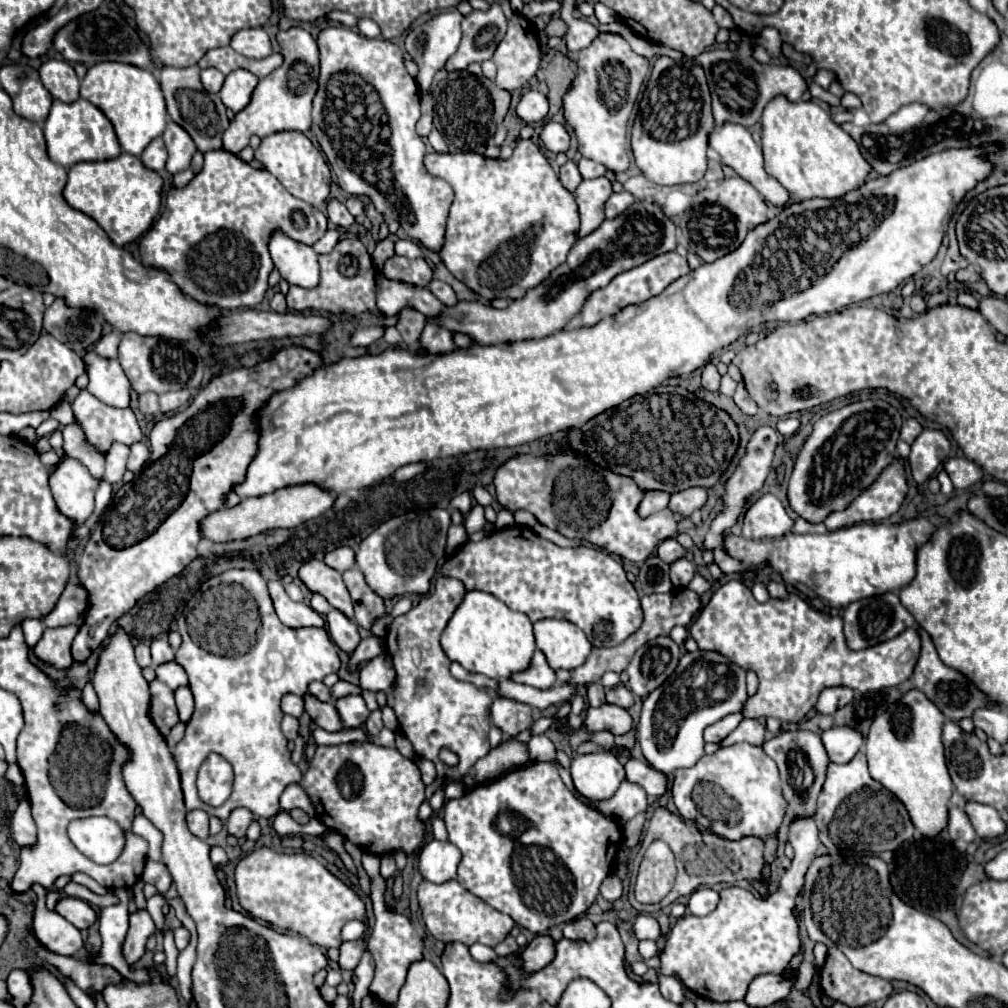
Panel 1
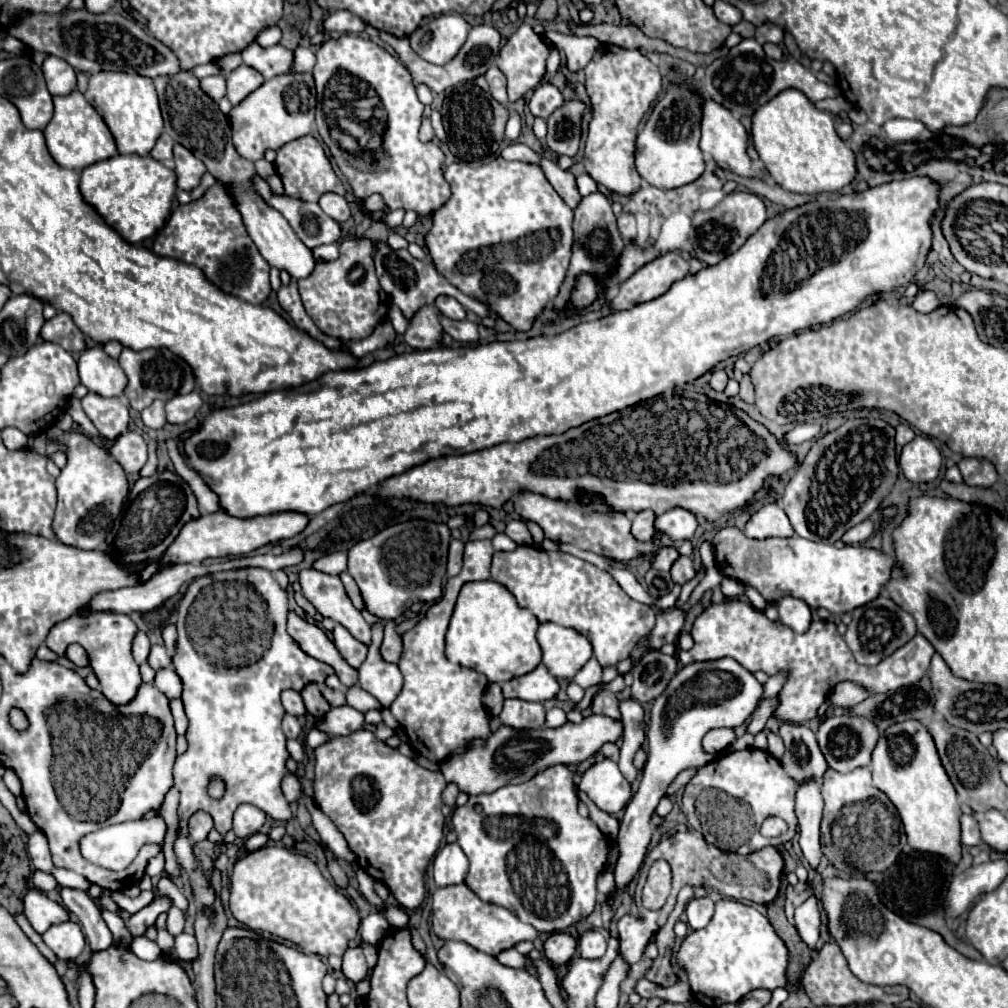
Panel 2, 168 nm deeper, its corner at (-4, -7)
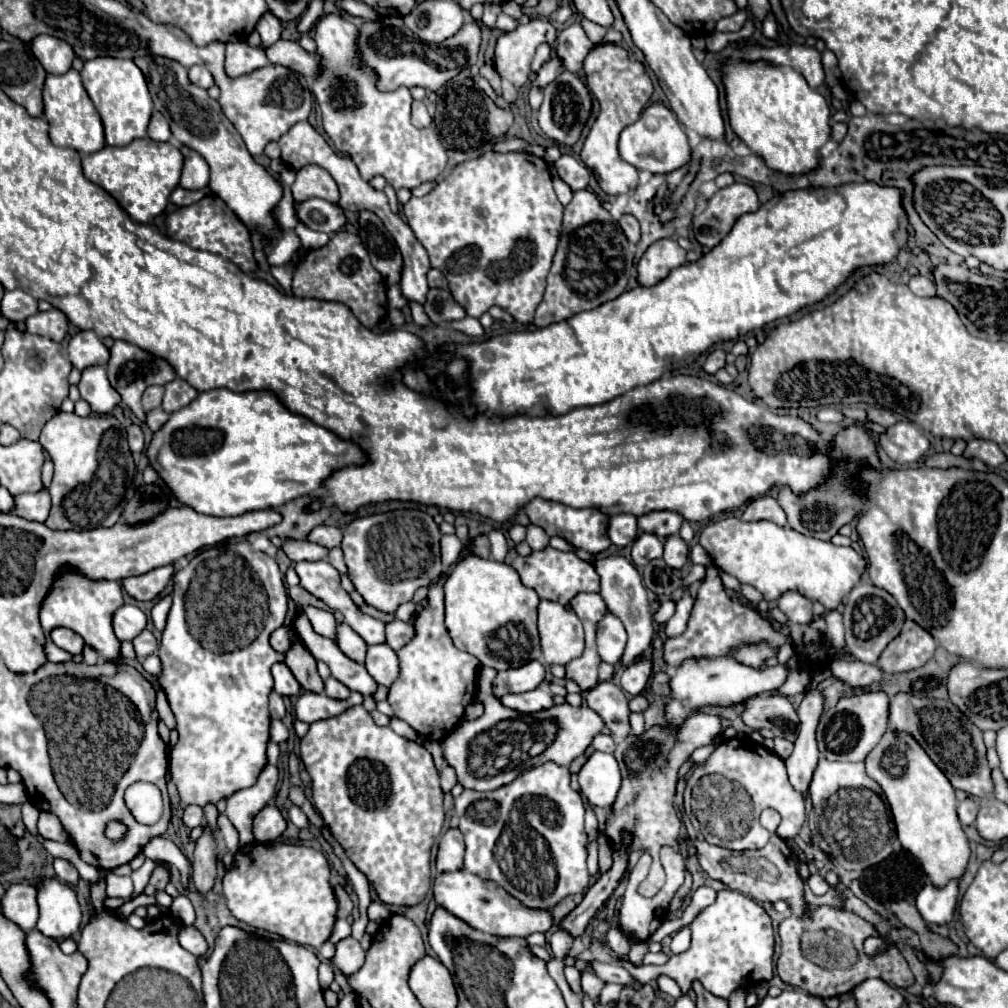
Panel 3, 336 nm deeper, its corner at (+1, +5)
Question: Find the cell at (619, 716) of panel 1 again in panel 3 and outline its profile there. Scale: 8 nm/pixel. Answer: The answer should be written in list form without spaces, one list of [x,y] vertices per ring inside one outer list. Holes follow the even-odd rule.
[[[481,668],[477,678],[477,698],[485,706],[485,712],[477,720],[461,720],[453,732],[443,740],[443,754],[449,766],[455,768],[459,784],[473,790],[495,790],[511,784],[525,770],[541,766],[545,762],[555,762],[557,766],[569,766],[577,756],[581,756],[591,744],[593,736],[601,732],[603,720],[587,704],[573,708],[567,702],[555,704],[553,708],[521,714],[503,706],[491,692],[495,678],[493,668]],[[543,744],[539,754],[531,756],[531,748]]]

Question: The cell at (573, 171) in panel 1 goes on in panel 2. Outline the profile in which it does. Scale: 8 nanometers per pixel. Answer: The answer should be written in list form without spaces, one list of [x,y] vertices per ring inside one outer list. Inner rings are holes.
[[[540,154],[540,158],[540,166],[542,166],[548,182],[556,188],[556,192],[562,196],[562,200],[564,200],[570,208],[576,208],[582,196],[580,196],[580,192],[578,192],[574,174],[568,172],[568,170],[562,170],[558,164],[550,162],[550,159],[542,154]]]

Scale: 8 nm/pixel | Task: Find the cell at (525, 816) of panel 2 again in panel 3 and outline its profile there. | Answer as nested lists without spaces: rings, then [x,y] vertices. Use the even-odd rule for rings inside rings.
[[[547,762],[525,770],[517,780],[497,790],[463,790],[463,794],[455,798],[455,810],[459,816],[459,830],[465,836],[465,870],[501,884],[511,896],[529,908],[547,910],[559,904],[565,896],[585,890],[589,884],[583,832],[585,804],[581,796],[571,790],[569,776],[569,768]]]

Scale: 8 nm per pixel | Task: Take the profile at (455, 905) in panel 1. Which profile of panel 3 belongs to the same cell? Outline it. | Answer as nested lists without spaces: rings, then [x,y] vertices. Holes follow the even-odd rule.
[[[467,870],[437,874],[433,882],[433,896],[435,896],[437,906],[443,906],[453,916],[465,920],[469,926],[481,932],[503,936],[503,938],[507,936],[527,938],[533,932],[547,932],[553,926],[551,910],[527,908],[523,902],[519,902],[507,890],[503,890],[497,882],[483,880],[477,874],[471,874]]]

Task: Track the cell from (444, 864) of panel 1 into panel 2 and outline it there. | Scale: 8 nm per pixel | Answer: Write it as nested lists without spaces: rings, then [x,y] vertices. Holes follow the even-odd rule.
[[[456,842],[446,844],[434,856],[432,872],[434,872],[436,886],[462,884],[464,878],[466,878],[466,872],[468,872],[468,858]]]

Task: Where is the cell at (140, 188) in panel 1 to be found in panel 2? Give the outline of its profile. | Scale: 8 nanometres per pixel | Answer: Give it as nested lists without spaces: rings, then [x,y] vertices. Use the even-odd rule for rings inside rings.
[[[116,154],[82,170],[80,192],[110,228],[114,228],[126,242],[138,244],[152,238],[168,220],[176,192],[176,176],[152,156]]]

